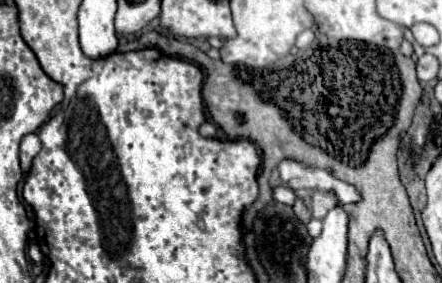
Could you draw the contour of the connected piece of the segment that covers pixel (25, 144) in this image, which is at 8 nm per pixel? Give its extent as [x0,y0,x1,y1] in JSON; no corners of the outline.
[21,133,41,173]

